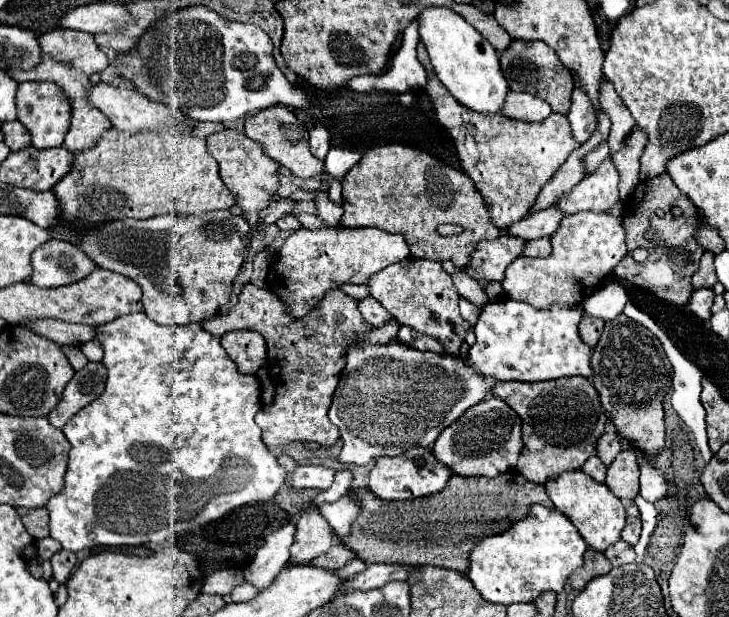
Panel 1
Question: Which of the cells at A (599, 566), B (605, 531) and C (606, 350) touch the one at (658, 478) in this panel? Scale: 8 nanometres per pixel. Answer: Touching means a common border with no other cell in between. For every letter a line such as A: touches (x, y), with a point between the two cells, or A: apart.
A: apart
B: apart
C: touches (635, 445)

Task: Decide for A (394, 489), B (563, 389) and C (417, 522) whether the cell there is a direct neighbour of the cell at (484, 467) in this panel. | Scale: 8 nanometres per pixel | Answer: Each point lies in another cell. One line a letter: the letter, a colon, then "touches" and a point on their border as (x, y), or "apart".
A: touches (441, 462)
B: touches (521, 423)
C: touches (483, 475)

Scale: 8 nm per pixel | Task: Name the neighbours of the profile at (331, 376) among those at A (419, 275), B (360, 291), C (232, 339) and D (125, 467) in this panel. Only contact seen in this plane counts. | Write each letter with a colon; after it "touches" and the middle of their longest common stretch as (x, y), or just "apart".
A: touches (397, 320)
B: touches (349, 295)
C: touches (252, 330)
D: touches (260, 430)

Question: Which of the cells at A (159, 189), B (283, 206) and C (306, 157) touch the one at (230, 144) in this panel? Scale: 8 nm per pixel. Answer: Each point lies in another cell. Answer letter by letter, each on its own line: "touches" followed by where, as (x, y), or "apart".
A: touches (217, 164)
B: touches (262, 210)
C: touches (263, 148)

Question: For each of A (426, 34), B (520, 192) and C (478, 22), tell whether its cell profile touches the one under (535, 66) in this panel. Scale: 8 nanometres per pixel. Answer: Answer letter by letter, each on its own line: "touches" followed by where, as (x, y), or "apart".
A: touches (503, 72)
B: touches (559, 112)
C: touches (506, 48)

